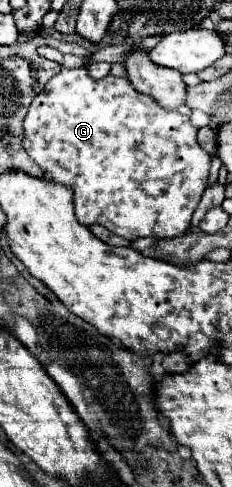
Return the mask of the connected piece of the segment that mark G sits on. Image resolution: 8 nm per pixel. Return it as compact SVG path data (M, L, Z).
M63 67L61 73L57 77L53 77L45 85L45 89L33 99L33 103L29 107L29 113L27 113L25 121L23 121L23 147L29 153L29 157L43 169L43 173L51 181L61 183L61 185L73 189L75 215L77 215L79 223L83 223L85 227L89 227L93 223L99 223L105 229L109 229L111 233L121 235L121 237L125 237L129 241L135 241L139 237L159 237L159 239L165 239L165 237L179 237L179 235L183 235L189 229L191 215L193 215L193 211L197 209L197 205L201 201L201 195L205 191L207 177L209 177L209 167L211 167L211 157L209 157L209 153L205 149L199 147L199 143L197 143L197 129L191 125L187 115L183 115L179 111L163 111L163 109L159 109L159 105L155 105L155 101L151 101L151 97L143 97L143 93L137 93L135 87L131 85L131 81L127 81L127 77L107 75L107 77L97 81L97 79L89 77L85 67L79 67L79 69Z

